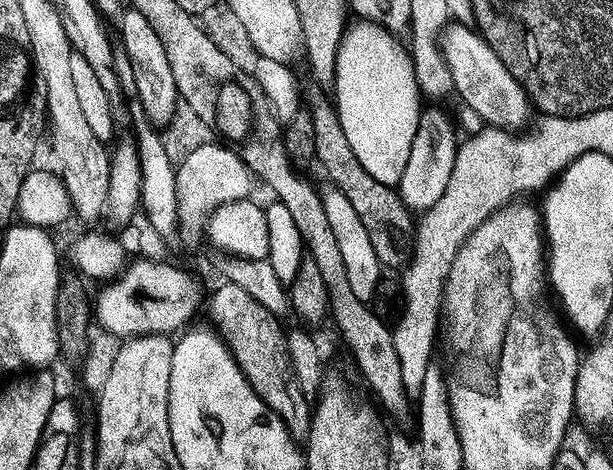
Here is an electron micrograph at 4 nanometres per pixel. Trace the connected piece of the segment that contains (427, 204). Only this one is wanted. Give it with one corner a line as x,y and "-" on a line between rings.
422,112
405,169
402,170
397,184
399,198
408,210
422,213
440,200
447,190
449,177
452,176
457,151
457,138
455,139
454,133
449,130
448,119
441,113

